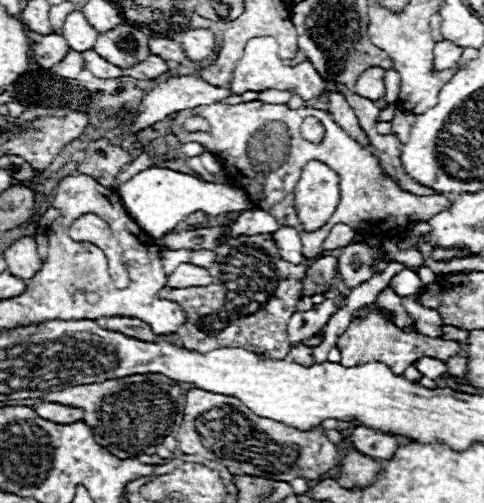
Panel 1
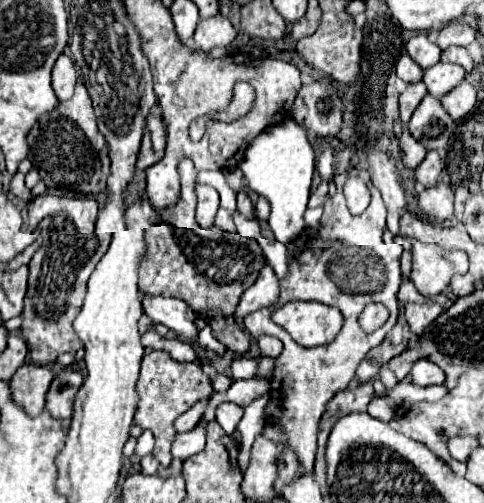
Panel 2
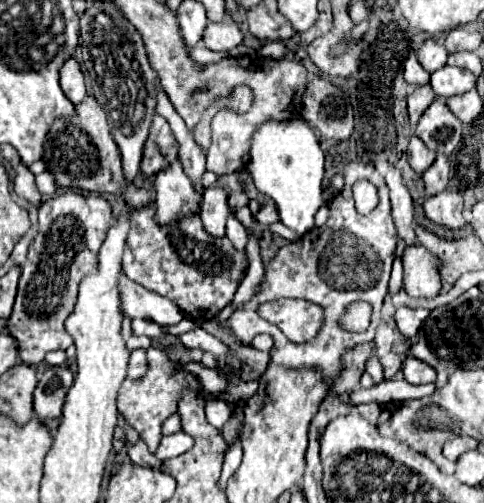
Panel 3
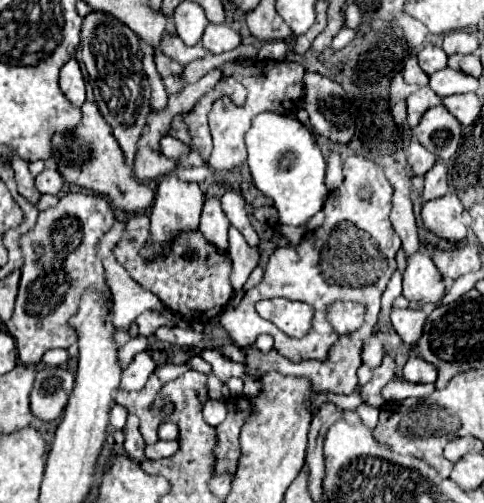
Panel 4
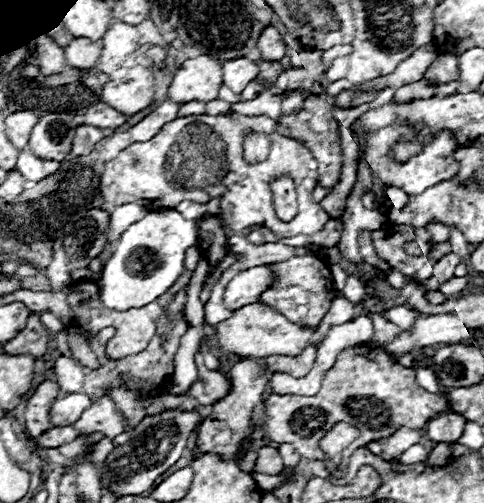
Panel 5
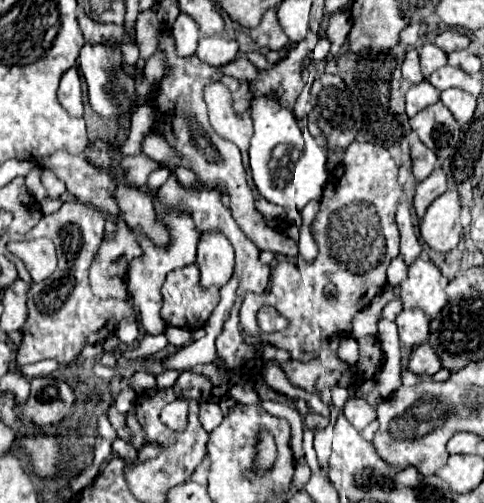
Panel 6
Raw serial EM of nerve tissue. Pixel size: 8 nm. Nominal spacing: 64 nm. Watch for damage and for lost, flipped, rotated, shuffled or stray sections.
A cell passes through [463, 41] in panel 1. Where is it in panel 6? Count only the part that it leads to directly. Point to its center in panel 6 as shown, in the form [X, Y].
[463, 474]

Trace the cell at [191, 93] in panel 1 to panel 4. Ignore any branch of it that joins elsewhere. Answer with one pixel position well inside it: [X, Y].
[403, 219]

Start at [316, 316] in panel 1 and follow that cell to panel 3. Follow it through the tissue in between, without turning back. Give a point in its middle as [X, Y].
[138, 303]

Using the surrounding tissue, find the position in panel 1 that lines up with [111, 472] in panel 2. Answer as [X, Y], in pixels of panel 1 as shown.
[454, 403]

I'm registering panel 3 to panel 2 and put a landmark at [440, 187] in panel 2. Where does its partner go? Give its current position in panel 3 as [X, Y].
[449, 188]

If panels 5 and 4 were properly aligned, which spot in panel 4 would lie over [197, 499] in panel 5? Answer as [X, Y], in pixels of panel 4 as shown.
[49, 98]

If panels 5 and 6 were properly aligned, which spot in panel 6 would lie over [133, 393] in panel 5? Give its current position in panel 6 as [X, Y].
[173, 96]

